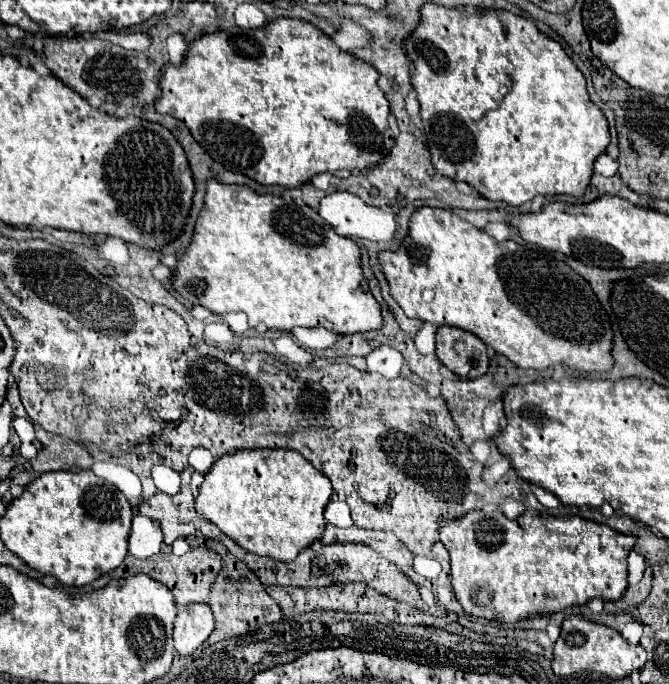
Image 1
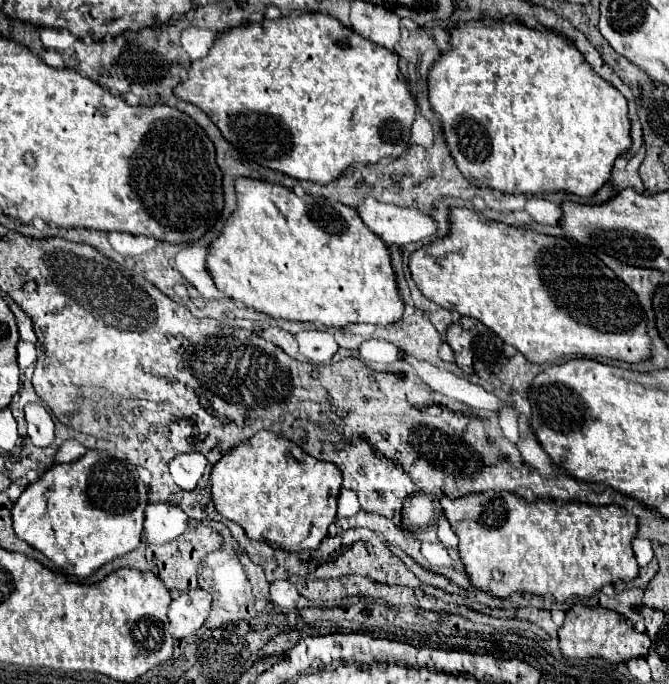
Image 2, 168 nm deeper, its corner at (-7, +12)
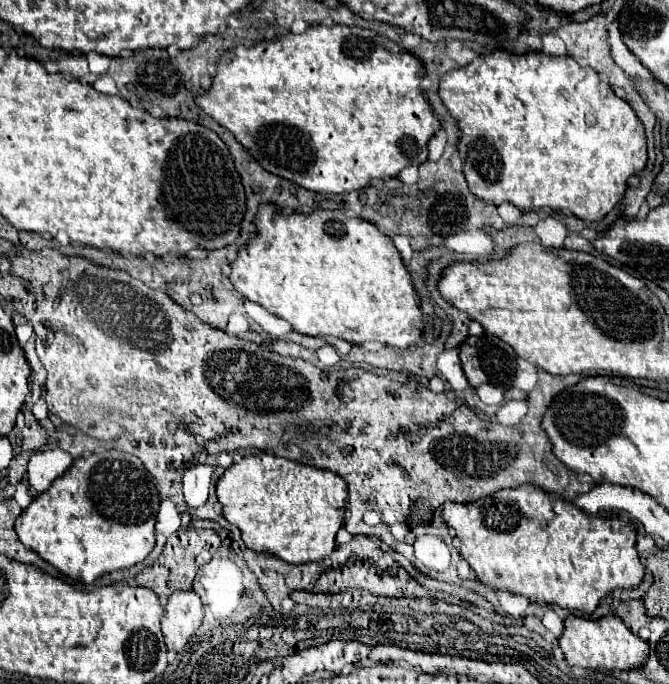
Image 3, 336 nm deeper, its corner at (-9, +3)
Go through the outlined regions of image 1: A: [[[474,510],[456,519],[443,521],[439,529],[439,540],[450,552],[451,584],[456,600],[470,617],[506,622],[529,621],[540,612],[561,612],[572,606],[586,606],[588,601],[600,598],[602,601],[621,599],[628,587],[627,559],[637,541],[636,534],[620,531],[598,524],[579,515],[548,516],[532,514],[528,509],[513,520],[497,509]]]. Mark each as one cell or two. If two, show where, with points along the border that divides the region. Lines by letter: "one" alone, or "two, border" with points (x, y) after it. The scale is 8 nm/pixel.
A: one

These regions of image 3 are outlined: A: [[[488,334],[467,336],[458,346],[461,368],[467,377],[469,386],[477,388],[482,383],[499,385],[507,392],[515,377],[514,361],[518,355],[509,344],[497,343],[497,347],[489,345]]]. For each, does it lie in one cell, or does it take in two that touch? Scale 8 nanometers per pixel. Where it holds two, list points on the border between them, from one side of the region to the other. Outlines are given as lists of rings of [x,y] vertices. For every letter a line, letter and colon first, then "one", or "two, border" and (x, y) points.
A: one

